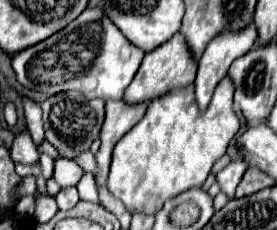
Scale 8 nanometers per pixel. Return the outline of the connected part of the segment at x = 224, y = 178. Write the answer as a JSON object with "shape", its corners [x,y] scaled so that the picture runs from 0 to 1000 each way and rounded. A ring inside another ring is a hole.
{"shape":[[[859,687],[859,696],[830,704],[801,748],[787,748],[780,783],[794,800],[794,835],[809,835],[823,861],[845,861],[845,826],[859,809],[866,774],[881,765],[888,730],[895,730],[895,713],[874,687]]]}

